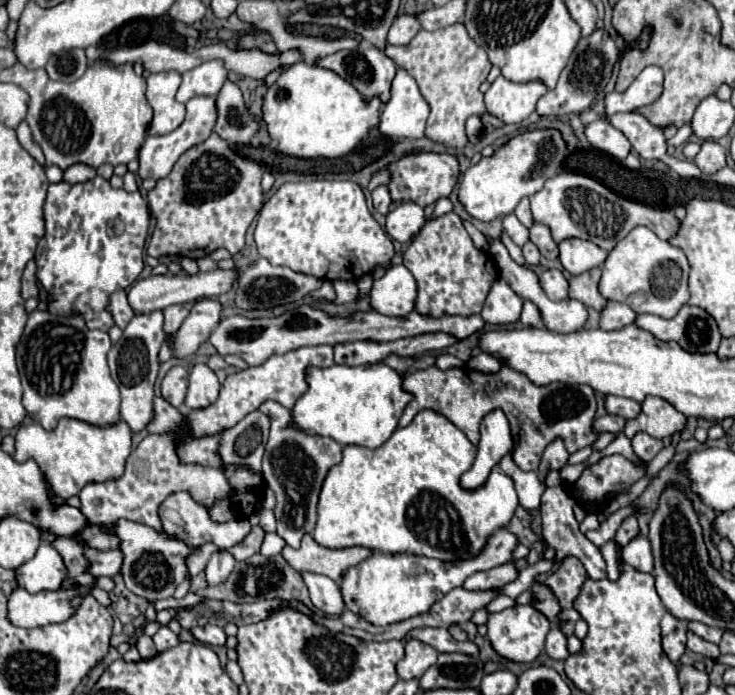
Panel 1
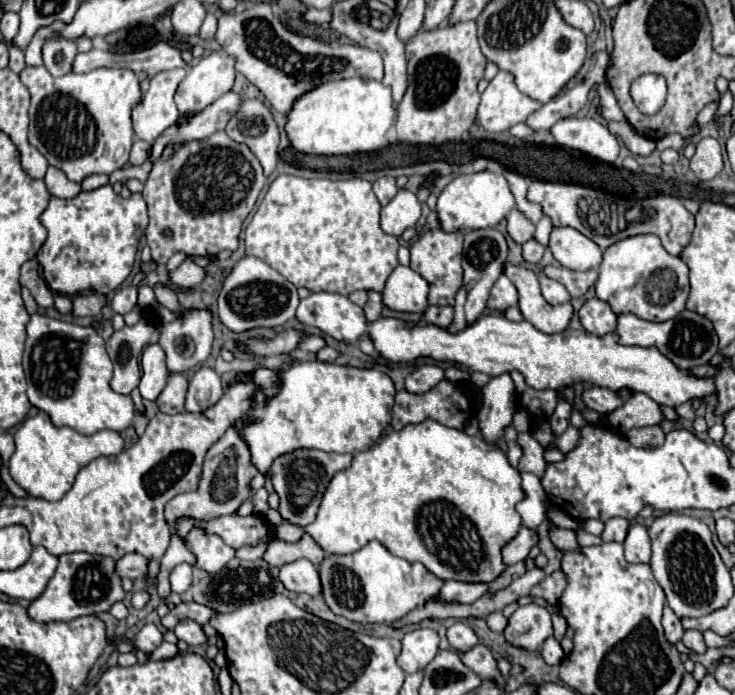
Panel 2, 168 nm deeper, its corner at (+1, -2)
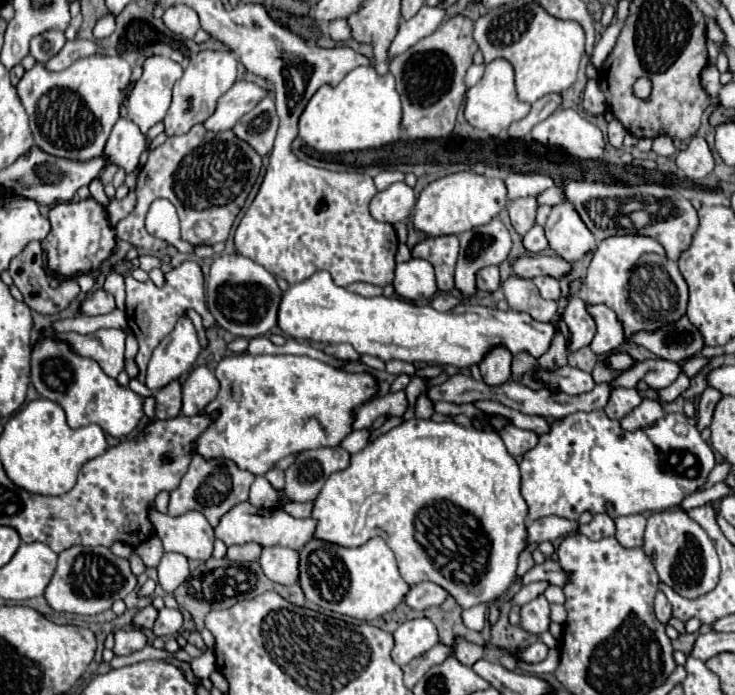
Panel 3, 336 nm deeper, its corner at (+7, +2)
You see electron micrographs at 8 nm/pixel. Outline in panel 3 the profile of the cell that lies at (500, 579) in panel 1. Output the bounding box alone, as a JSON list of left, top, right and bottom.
[406,582,446,610]

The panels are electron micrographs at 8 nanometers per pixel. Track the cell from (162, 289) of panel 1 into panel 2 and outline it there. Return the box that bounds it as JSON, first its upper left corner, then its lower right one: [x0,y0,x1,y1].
[110,286,138,316]

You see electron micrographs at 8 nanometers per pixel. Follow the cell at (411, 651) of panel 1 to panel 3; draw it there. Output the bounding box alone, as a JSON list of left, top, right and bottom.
[392,618,438,666]

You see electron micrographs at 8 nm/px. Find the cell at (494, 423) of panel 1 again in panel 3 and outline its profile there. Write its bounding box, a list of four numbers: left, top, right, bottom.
[480,348,512,386]

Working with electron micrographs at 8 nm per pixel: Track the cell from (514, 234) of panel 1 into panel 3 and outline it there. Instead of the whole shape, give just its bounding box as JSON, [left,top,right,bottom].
[506,198,536,236]

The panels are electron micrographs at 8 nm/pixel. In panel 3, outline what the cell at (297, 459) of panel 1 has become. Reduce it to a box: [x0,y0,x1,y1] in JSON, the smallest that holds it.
[284,448,350,502]

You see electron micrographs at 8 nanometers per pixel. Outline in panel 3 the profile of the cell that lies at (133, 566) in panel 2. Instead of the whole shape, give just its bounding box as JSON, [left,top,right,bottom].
[136,538,164,568]

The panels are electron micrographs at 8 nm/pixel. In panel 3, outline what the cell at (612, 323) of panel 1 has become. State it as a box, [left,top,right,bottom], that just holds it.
[564,296,594,352]

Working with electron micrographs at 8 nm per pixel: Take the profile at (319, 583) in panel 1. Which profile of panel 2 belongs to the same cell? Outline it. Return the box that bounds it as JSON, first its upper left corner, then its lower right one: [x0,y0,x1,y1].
[278,558,320,596]

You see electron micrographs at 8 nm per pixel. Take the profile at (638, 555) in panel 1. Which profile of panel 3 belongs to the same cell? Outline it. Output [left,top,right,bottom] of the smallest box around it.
[616,514,646,548]

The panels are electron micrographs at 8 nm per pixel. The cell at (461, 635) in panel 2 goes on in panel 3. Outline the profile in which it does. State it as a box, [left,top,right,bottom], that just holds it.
[454,636,484,666]

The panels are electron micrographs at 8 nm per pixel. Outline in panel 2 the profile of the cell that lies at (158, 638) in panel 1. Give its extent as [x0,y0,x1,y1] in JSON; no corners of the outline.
[132,624,162,652]

